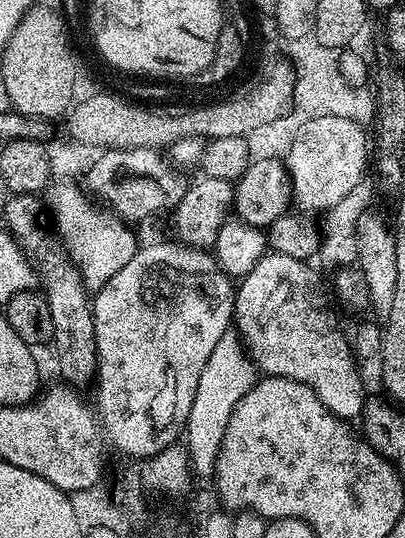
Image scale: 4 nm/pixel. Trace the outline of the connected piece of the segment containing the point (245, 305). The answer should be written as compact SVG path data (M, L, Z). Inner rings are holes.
M267 251L252 266L247 276L237 281L234 294L234 318L233 327L242 338L247 353L254 361L257 371L267 376L283 376L299 380L313 390L328 406L333 416L347 422L361 417L364 407L364 395L362 396L362 376L354 365L356 353L348 338L340 338L340 334L334 332L334 328L328 328L332 324L324 324L318 318L318 291L324 287L324 281L318 277L317 267L309 268L310 264L305 260L286 257L284 254Z

